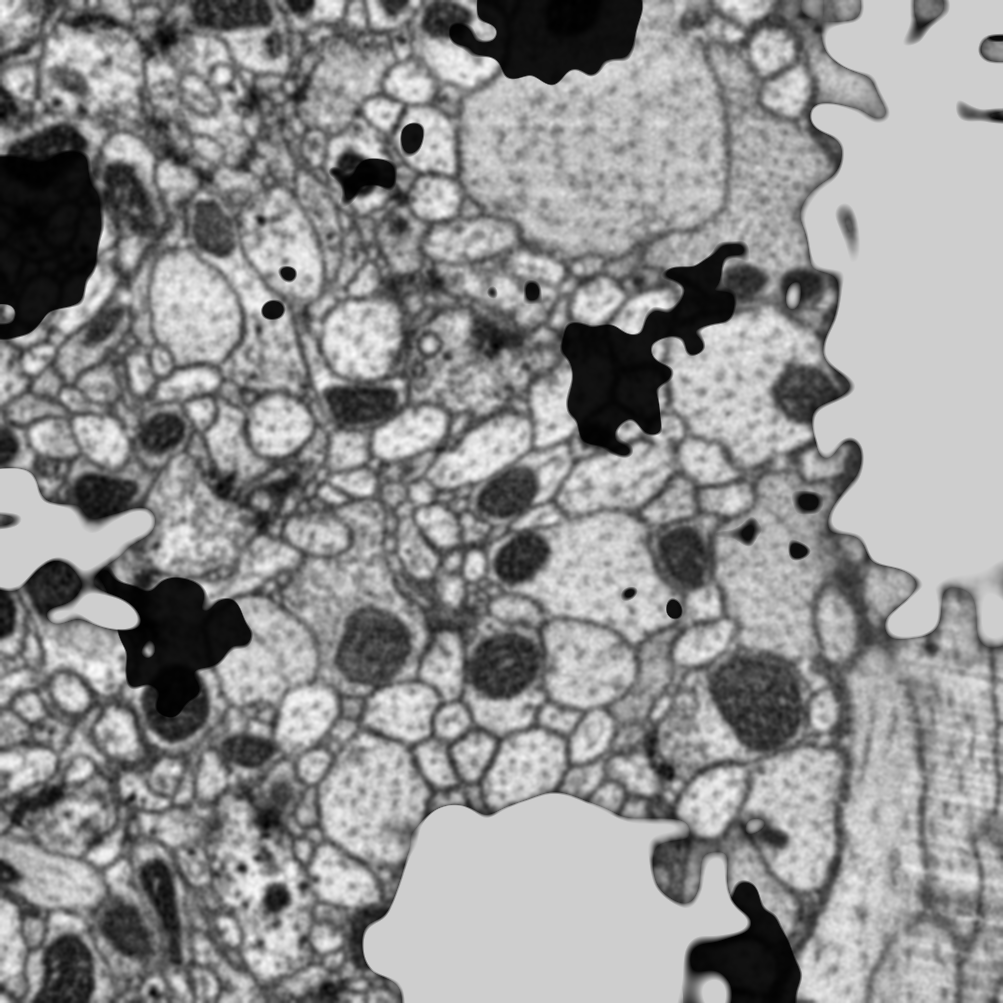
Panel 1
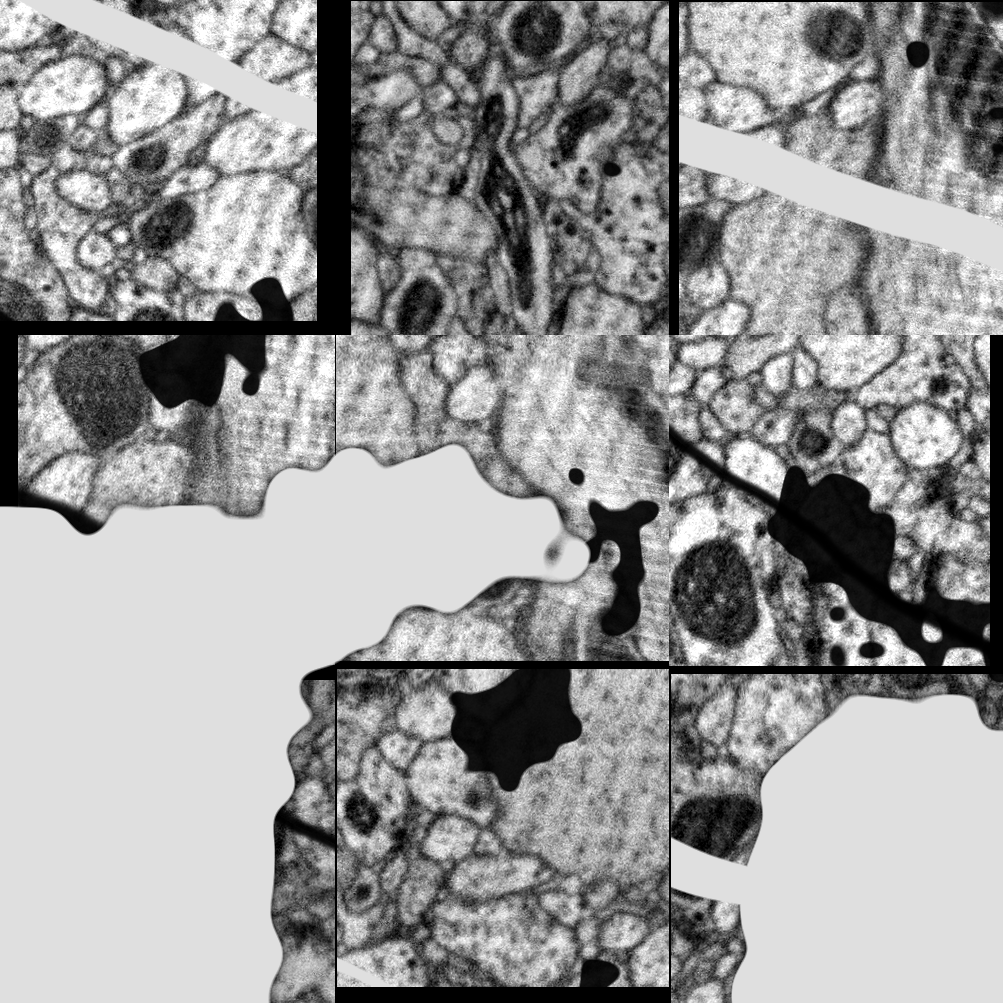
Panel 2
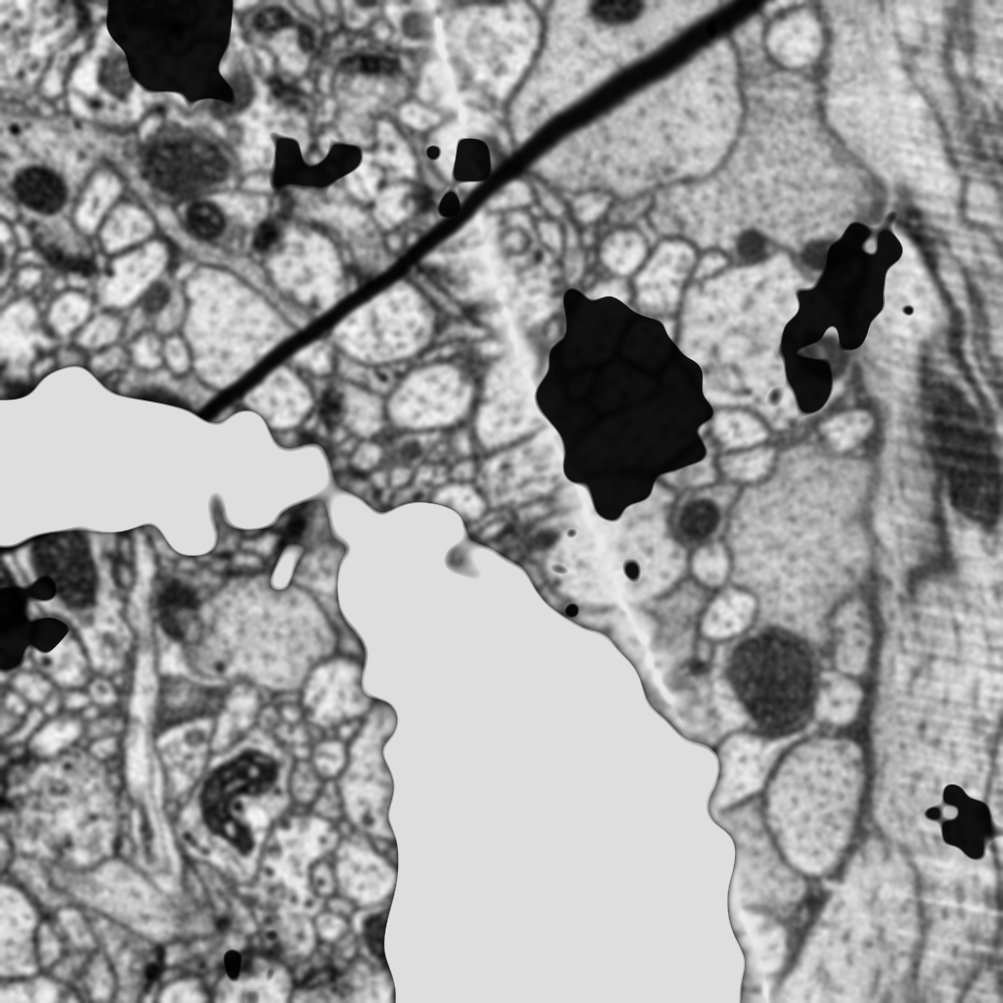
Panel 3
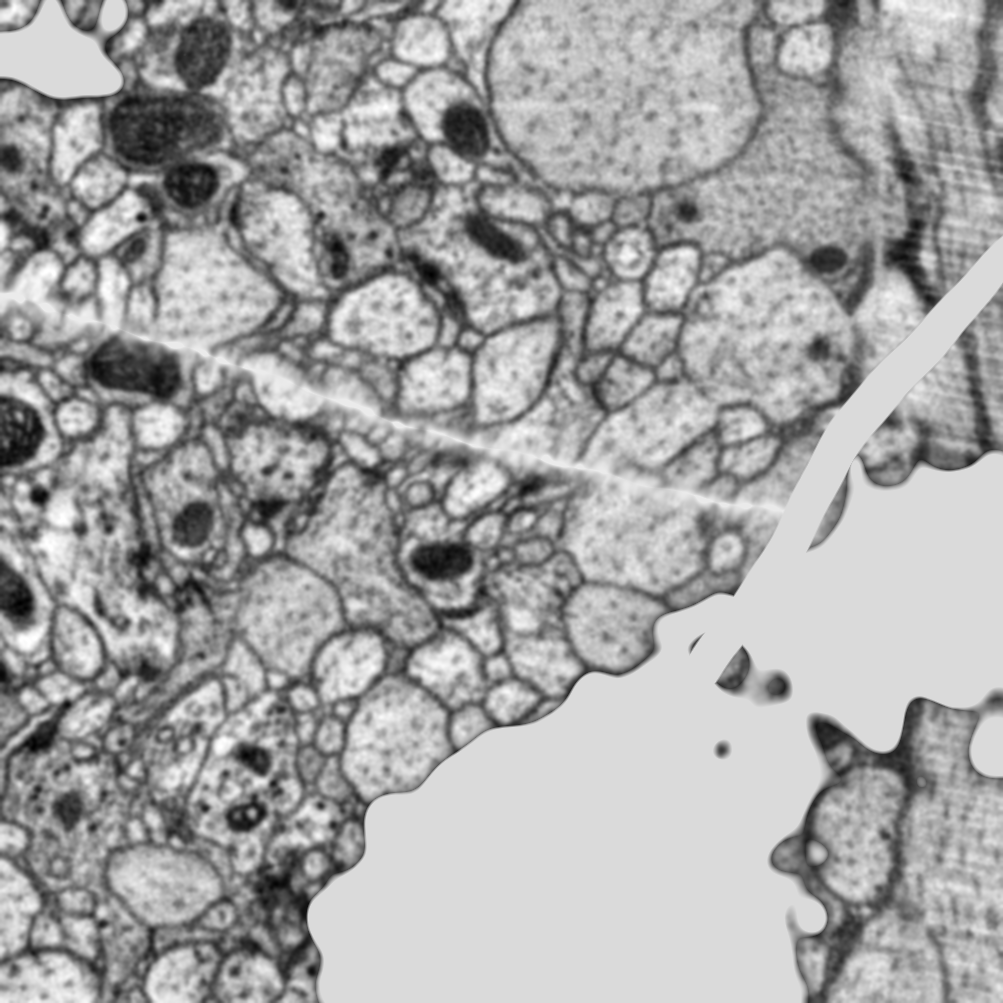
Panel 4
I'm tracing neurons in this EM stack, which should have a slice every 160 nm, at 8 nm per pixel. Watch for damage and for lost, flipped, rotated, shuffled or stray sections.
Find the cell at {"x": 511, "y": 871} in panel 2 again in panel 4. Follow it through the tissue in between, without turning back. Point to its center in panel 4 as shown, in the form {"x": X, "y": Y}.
{"x": 518, "y": 204}

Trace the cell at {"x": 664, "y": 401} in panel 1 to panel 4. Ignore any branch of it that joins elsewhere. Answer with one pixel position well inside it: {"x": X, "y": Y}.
{"x": 652, "y": 339}

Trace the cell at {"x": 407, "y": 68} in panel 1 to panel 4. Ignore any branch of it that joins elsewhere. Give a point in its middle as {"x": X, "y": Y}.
{"x": 422, "y": 40}

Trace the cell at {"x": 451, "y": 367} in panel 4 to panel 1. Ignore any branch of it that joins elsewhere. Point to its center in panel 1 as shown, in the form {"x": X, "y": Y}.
{"x": 416, "y": 429}

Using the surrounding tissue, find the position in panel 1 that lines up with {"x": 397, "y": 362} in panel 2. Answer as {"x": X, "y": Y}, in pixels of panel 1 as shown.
{"x": 726, "y": 46}

